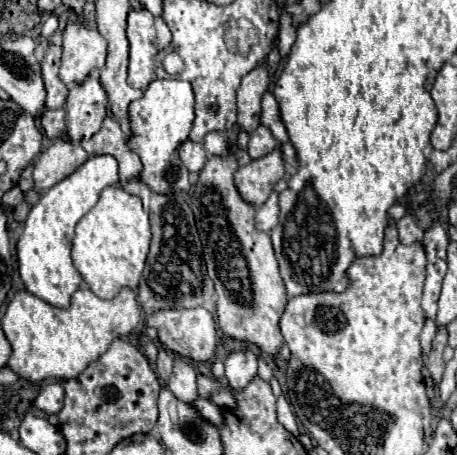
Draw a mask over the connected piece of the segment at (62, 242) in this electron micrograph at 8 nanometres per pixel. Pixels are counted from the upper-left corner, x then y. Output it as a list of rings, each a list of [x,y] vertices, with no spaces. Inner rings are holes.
[[[90,155],[72,175],[48,189],[40,201],[30,209],[24,231],[16,243],[18,273],[24,287],[54,307],[68,307],[72,293],[80,287],[82,275],[72,265],[70,249],[76,223],[96,205],[102,189],[118,183],[118,163],[112,155]]]

